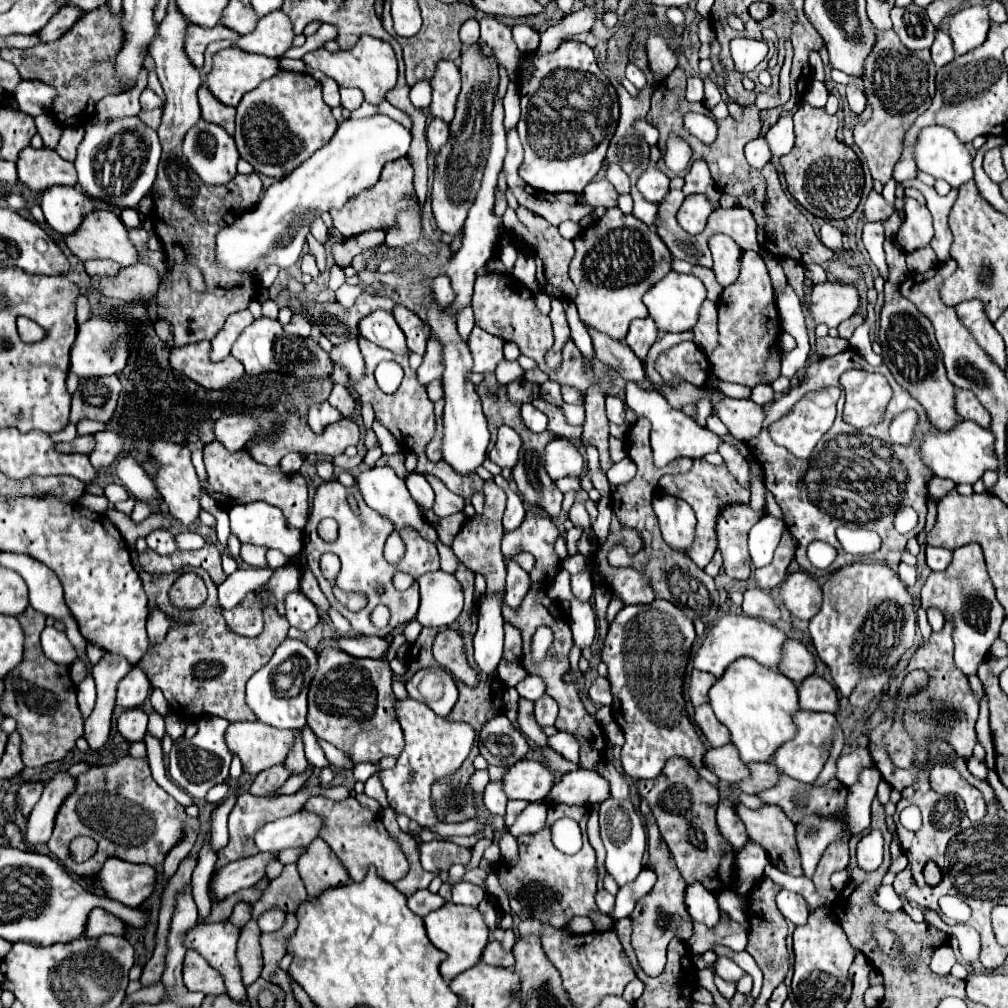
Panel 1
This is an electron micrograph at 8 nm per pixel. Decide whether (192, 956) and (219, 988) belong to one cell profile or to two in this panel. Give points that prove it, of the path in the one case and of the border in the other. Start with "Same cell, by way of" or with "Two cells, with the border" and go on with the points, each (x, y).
Same cell, by way of (206, 973)

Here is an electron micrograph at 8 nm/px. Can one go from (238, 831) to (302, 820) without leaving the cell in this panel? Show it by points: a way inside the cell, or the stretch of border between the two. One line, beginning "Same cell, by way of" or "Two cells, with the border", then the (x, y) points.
Two cells, with the border (259, 852), (254, 836), (260, 828), (267, 826), (267, 823), (277, 819), (294, 815), (297, 811), (304, 808)

